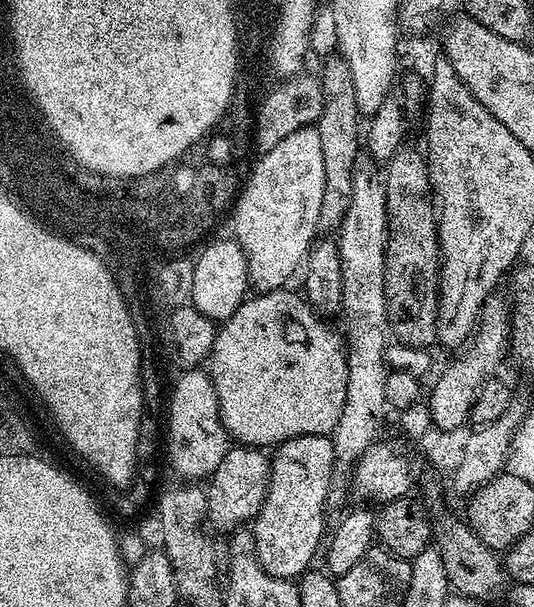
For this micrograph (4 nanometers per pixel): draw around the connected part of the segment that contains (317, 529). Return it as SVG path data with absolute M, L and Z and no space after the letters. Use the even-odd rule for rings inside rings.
M331 435L295 436L279 445L275 452L276 457L273 455L270 460L268 493L264 505L260 507L260 513L251 521L250 527L256 539L256 557L262 570L266 570L266 574L274 578L296 580L313 567L312 559L319 548L321 551L322 541L325 539L324 503L327 502L328 491L332 488L332 468L334 472L337 467L336 455Z

